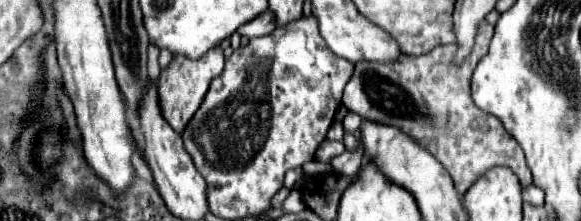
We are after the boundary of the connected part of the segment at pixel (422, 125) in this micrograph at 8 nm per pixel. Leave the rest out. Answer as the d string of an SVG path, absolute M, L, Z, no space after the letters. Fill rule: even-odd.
M483 22L479 26L479 36L475 38L475 48L473 48L467 64L463 64L463 68L451 68L451 64L449 64L451 56L455 54L455 44L437 46L431 52L421 54L421 56L401 54L397 60L387 62L387 64L383 64L383 62L357 62L353 76L347 82L345 92L343 92L343 106L351 112L357 112L363 120L379 120L383 124L395 124L397 128L405 128L405 132L409 136L419 140L419 144L423 144L423 148L427 148L447 168L459 196L463 196L469 190L469 186L493 166L511 168L515 172L515 176L519 178L521 186L527 188L533 184L533 178L531 178L533 174L527 166L525 152L519 148L519 142L505 130L505 126L501 124L499 118L477 108L473 98L471 98L471 76L473 76L477 62L487 54L489 44L491 44L491 36L493 36L491 24Z

